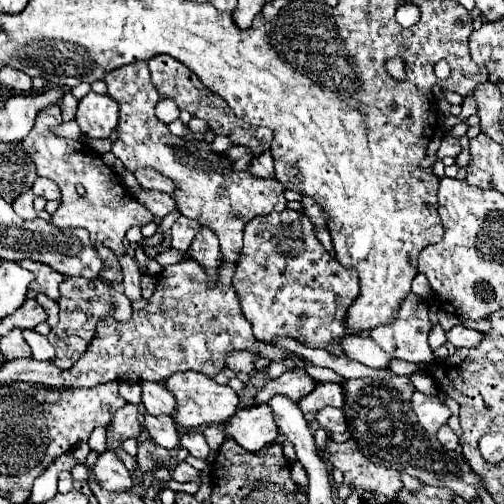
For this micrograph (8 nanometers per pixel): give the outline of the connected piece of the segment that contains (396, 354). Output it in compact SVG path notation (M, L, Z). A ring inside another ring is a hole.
M409 292L405 296L405 300L401 302L399 310L397 310L397 318L389 324L383 324L383 326L377 326L369 332L369 336L385 350L389 352L393 358L399 358L399 360L407 360L407 362L413 362L413 364L431 364L435 360L429 344L427 344L427 336L429 336L429 330L431 330L431 322L429 322L429 308L427 308L427 302Z

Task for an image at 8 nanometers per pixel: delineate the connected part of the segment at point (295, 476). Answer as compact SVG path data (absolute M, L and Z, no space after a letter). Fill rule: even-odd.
M295 462L291 466L290 476L291 479L303 490L308 488L308 476L305 470L303 470L303 465L300 462Z

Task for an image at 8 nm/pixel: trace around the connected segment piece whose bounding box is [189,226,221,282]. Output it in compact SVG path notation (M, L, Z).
M201 226L199 234L195 236L193 244L189 246L189 256L197 262L201 262L209 276L211 276L211 282L215 282L215 276L217 276L217 262L221 260L221 252L219 252L219 240L215 236L213 230L209 230L207 226Z

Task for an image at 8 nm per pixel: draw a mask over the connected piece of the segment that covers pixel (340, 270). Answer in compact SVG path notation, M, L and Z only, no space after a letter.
M285 208L283 212L257 216L245 226L245 244L237 260L233 286L243 316L253 326L255 338L261 342L273 344L275 338L285 336L309 348L323 348L333 356L345 354L339 340L351 334L347 328L347 310L359 298L359 278L355 270L345 268L337 258L327 254L323 244L317 240L313 224L305 212Z

